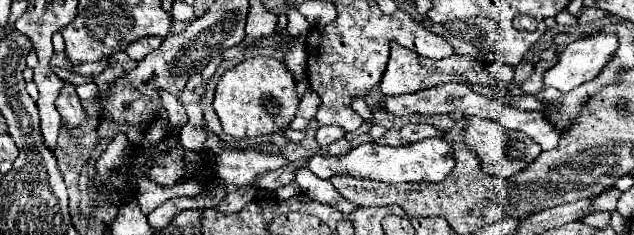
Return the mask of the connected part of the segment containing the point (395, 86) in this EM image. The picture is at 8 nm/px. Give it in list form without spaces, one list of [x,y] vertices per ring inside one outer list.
[[[396,41],[390,43],[390,59],[388,59],[388,67],[386,73],[382,75],[380,81],[380,89],[384,95],[404,95],[404,93],[414,93],[414,91],[422,91],[434,85],[444,85],[444,83],[470,83],[470,85],[498,85],[490,73],[478,65],[478,61],[470,59],[470,57],[462,57],[462,55],[452,55],[446,59],[426,59],[420,57],[418,53],[410,51],[408,47],[398,45]]]

